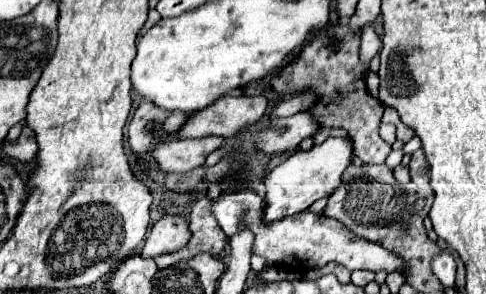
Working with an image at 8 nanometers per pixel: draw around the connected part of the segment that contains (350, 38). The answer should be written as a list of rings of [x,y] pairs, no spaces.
[[[346,25],[328,27],[326,31],[314,35],[308,45],[300,51],[300,55],[282,69],[278,77],[270,81],[270,85],[284,95],[298,93],[304,89],[314,89],[318,95],[316,105],[310,113],[316,115],[320,127],[344,127],[348,135],[354,139],[354,153],[362,159],[362,163],[376,165],[384,163],[386,155],[390,153],[390,145],[378,135],[378,125],[384,113],[384,105],[370,97],[364,83],[364,73],[368,65],[358,59],[358,41],[360,29],[352,33]]]

